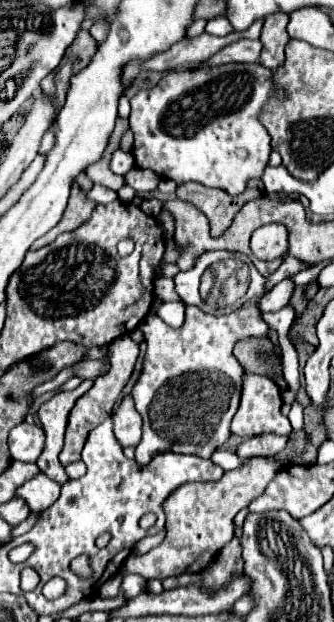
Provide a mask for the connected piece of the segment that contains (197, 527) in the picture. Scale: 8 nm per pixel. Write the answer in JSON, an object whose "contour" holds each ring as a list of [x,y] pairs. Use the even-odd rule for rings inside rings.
{"contour":[[[248,459],[240,469],[228,471],[220,481],[212,483],[184,483],[162,503],[166,513],[166,537],[164,541],[150,549],[144,555],[130,555],[120,567],[120,575],[138,573],[146,581],[150,579],[166,579],[180,573],[196,573],[196,567],[208,567],[220,549],[234,537],[232,521],[236,513],[248,507],[256,497],[264,493],[274,473],[278,473],[280,465],[272,459]]]}

